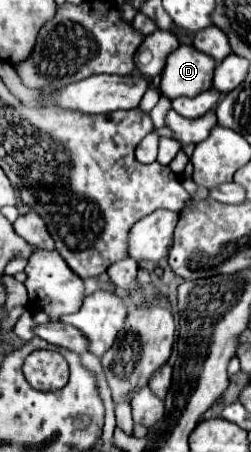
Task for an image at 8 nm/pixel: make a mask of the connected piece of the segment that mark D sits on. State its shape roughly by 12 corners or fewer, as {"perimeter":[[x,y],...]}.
{"perimeter":[[191,44],[167,58],[159,90],[169,100],[213,86],[217,62]]}

